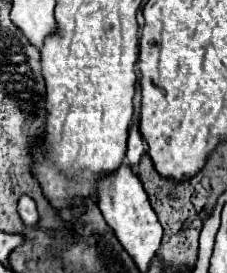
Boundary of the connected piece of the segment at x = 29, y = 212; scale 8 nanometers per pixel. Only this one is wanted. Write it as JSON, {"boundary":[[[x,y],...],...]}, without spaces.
{"boundary":[[[23,195],[17,205],[17,211],[21,220],[28,226],[35,225],[39,220],[36,203],[28,195]]]}

